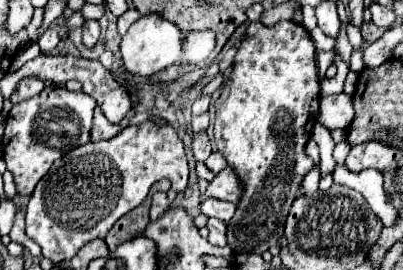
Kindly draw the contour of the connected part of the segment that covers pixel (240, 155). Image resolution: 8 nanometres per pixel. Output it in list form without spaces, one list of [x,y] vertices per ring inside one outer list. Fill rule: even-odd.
[[[278,21],[272,27],[262,23],[250,23],[242,45],[236,51],[232,73],[216,99],[214,137],[218,151],[226,157],[228,165],[236,169],[246,185],[242,201],[228,223],[228,245],[236,253],[264,253],[270,245],[276,245],[284,233],[284,223],[292,201],[298,195],[298,187],[304,175],[312,169],[312,159],[304,155],[304,147],[310,139],[310,131],[318,119],[318,91],[316,81],[316,49],[310,33],[304,25],[294,21]]]

